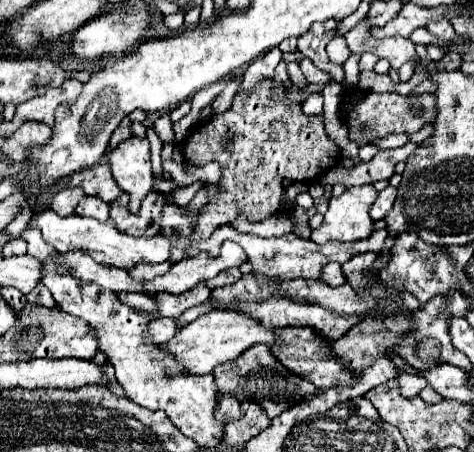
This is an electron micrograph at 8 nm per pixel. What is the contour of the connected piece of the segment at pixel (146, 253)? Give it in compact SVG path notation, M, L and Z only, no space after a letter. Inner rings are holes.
M46 209L40 215L34 215L32 217L30 227L40 227L42 235L44 235L44 241L50 243L52 247L56 247L62 253L82 249L94 261L106 263L106 265L114 265L114 267L126 269L126 271L134 269L138 263L150 263L150 265L154 265L154 263L166 263L166 261L170 261L170 249L172 249L170 237L164 237L164 235L156 235L152 239L130 237L130 235L120 233L114 227L114 221L112 219L104 221L104 223L98 223L92 217L80 217L80 215L60 217L54 211Z

